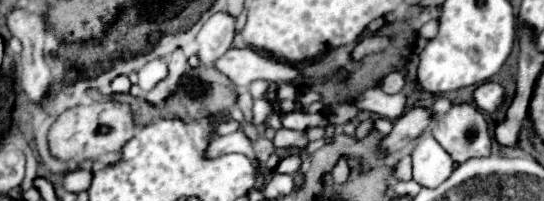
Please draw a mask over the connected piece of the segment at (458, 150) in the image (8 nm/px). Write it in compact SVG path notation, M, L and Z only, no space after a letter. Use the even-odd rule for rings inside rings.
M472 104L452 106L446 114L436 116L434 138L444 146L444 150L450 154L450 158L456 164L462 164L470 158L486 158L492 152L492 134L488 130L488 122L486 122L484 114Z

